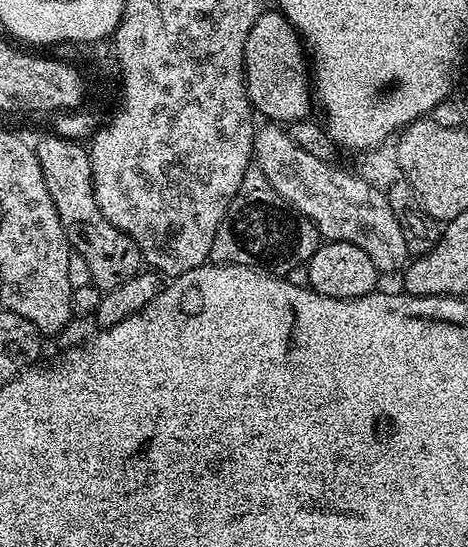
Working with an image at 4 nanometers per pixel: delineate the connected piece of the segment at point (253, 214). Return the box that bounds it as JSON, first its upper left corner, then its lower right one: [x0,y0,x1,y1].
[210,166,320,274]

